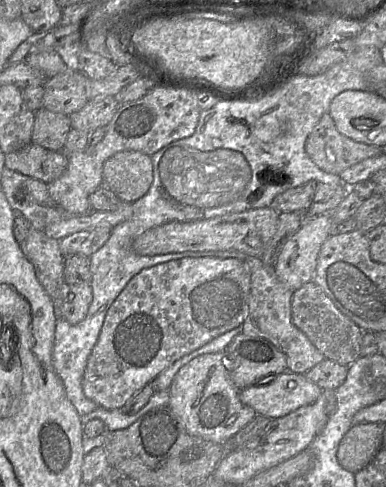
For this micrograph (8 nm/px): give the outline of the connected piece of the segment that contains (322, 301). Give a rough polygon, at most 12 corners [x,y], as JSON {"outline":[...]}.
{"outline":[[314,280],[293,292],[295,326],[326,358],[305,373],[346,380],[366,331]]}

